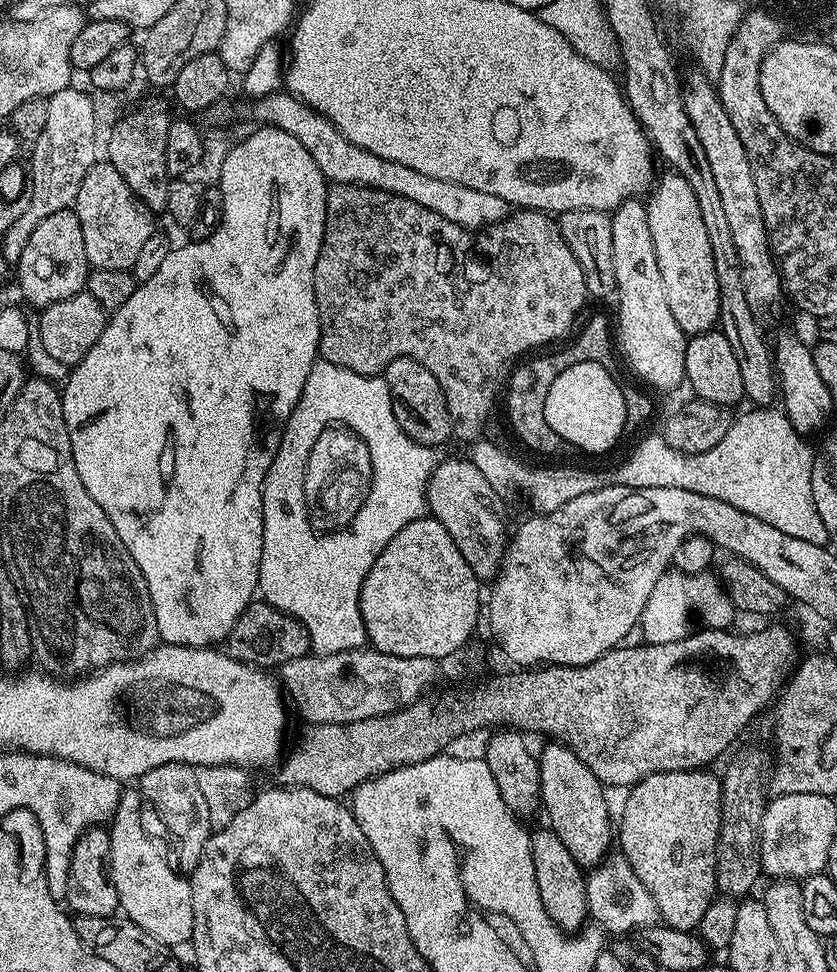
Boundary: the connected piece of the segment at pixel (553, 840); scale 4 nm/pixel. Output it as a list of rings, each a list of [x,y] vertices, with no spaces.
[[[543,826],[531,833],[532,857],[534,858],[534,878],[538,882],[538,898],[542,898],[542,906],[546,914],[565,930],[579,930],[585,927],[589,919],[586,902],[586,872],[574,862],[570,850],[566,850],[562,838],[554,834],[551,827]]]

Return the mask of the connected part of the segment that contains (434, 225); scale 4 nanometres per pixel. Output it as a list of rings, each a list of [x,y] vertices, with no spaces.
[[[329,183],[326,194],[326,222],[324,223],[324,237],[318,254],[318,262],[314,266],[314,298],[318,306],[320,319],[320,351],[319,355],[326,362],[334,366],[342,366],[346,370],[354,370],[354,374],[363,376],[379,376],[384,367],[391,362],[405,356],[414,358],[414,362],[422,362],[434,378],[438,378],[438,386],[442,386],[442,394],[446,394],[446,410],[450,410],[450,426],[452,435],[458,441],[471,442],[481,439],[485,435],[484,427],[488,424],[488,415],[492,412],[496,400],[496,379],[504,368],[507,360],[515,356],[523,357],[533,350],[540,350],[543,344],[556,340],[568,332],[568,327],[576,320],[584,300],[589,299],[588,287],[582,274],[582,266],[574,254],[570,254],[570,246],[560,233],[560,225],[547,212],[535,210],[516,210],[499,220],[496,224],[489,224],[479,233],[475,240],[473,233],[454,221],[447,220],[442,214],[435,213],[410,198],[395,196],[389,192],[382,192],[377,188],[360,188],[357,184]]]

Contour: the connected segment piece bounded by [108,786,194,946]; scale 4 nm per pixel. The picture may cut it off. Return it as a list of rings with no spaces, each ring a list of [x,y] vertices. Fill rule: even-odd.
[[[128,786],[121,791],[118,810],[110,821],[108,867],[112,874],[112,885],[118,890],[123,915],[142,926],[146,934],[154,934],[158,942],[169,946],[187,945],[194,930],[192,886],[148,837],[144,820],[140,817],[140,804],[142,797],[135,787]]]

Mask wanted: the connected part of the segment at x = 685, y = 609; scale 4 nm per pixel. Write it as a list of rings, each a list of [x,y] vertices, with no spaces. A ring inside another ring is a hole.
[[[665,570],[662,578],[650,590],[650,598],[640,615],[639,631],[644,631],[643,639],[650,644],[661,644],[662,642],[678,642],[686,638],[694,630],[694,626],[700,628],[723,628],[731,629],[732,615],[732,598],[724,591],[719,579],[708,572],[699,572],[698,574],[686,574],[675,570]]]

